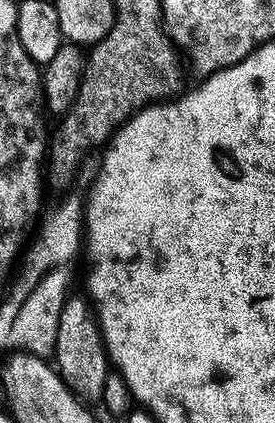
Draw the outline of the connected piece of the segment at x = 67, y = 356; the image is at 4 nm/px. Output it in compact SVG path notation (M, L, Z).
M66 297L59 312L59 336L55 340L53 354L55 369L69 389L82 399L100 399L103 384L111 372L109 355L105 353L105 335L101 333L101 324L97 320L94 307L88 297Z

